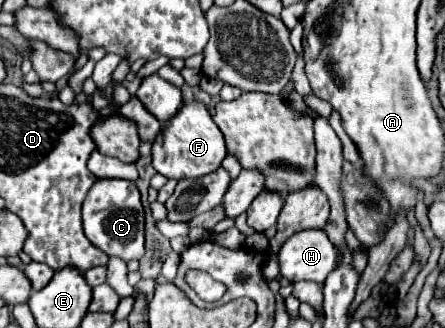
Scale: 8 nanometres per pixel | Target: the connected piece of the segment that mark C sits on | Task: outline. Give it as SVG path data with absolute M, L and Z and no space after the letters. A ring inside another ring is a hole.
M99 179L83 201L83 229L85 237L107 257L119 257L125 263L133 259L141 261L141 257L145 255L145 213L137 185L125 179Z

